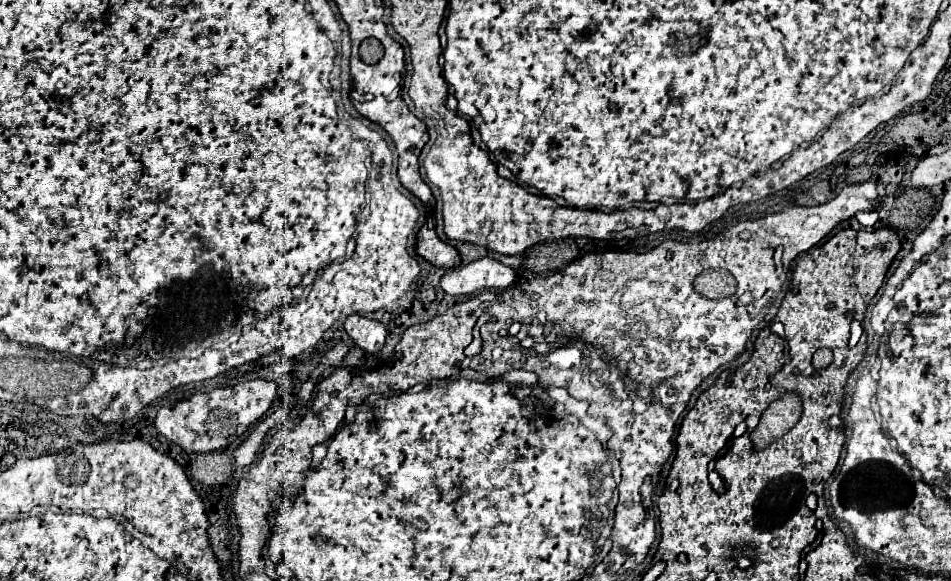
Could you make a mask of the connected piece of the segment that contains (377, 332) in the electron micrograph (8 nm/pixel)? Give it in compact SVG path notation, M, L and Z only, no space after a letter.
M355 313L355 315L347 317L345 331L367 353L379 353L385 347L387 329L381 321L367 319L367 317L361 317L361 315Z

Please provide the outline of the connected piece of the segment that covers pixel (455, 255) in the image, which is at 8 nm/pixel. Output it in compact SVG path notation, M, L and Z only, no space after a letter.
M423 226L417 235L417 255L441 269L455 269L461 265L459 251L453 245L443 243L435 229L427 226Z

